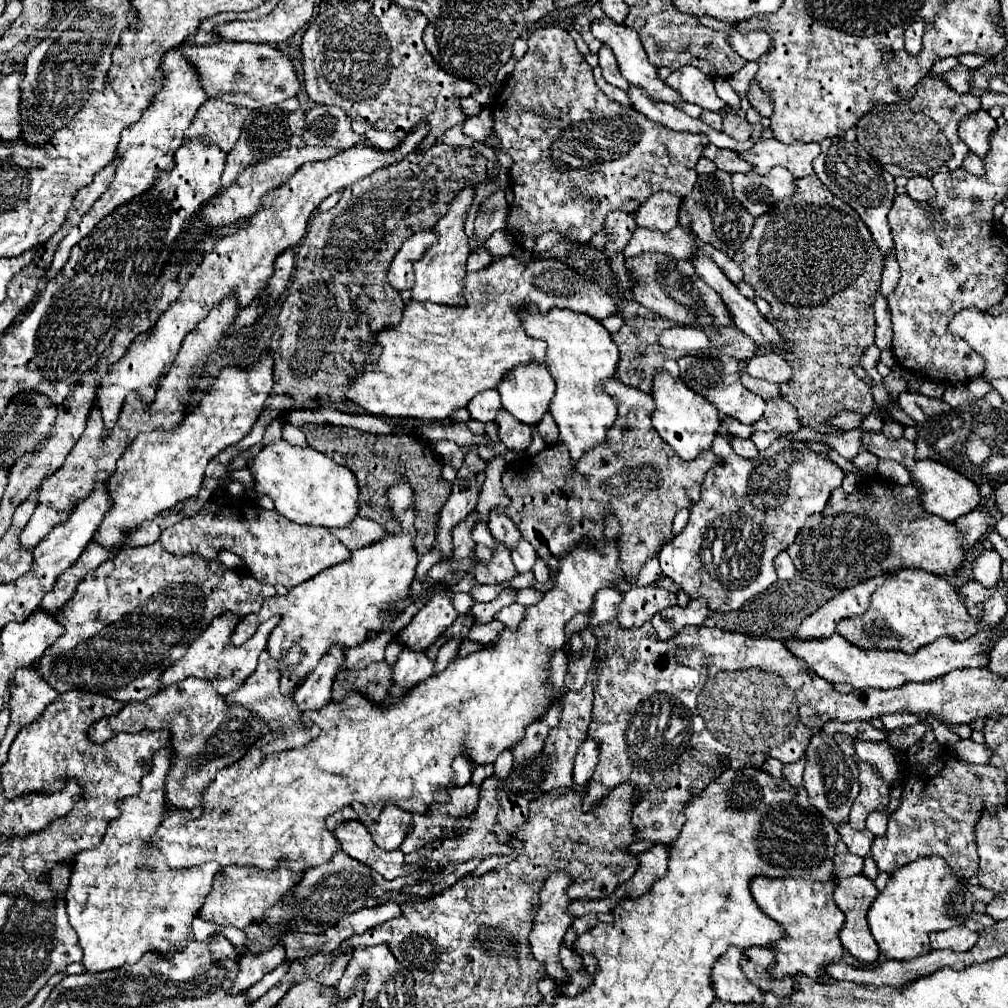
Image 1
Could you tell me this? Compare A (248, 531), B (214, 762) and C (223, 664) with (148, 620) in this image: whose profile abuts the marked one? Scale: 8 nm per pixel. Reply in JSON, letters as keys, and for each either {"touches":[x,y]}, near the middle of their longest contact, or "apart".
{"A":{"touches":[185,555]},"B":{"touches":[144,699]},"C":{"touches":[184,655]}}

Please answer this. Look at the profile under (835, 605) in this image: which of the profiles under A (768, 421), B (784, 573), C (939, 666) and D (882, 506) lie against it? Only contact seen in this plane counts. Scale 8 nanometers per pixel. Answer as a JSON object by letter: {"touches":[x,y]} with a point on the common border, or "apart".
{"A":"apart","B":"apart","C":{"touches":[812,639]},"D":{"touches":[857,584]}}

